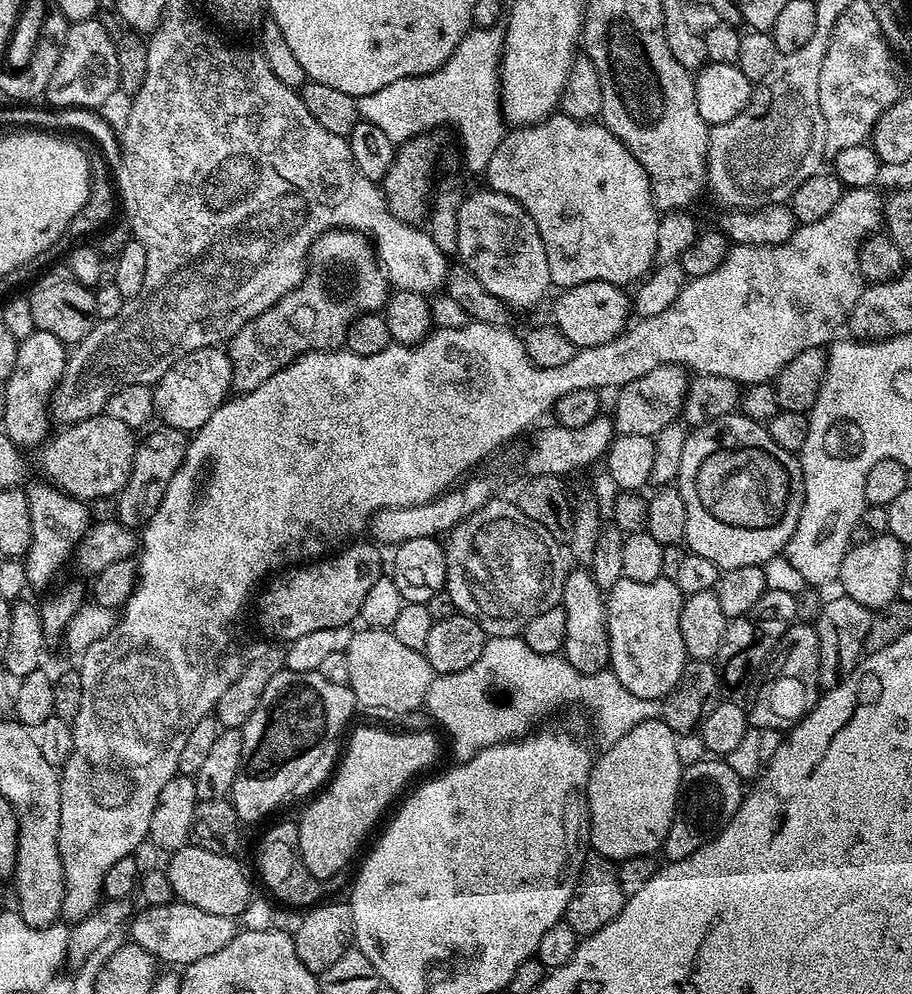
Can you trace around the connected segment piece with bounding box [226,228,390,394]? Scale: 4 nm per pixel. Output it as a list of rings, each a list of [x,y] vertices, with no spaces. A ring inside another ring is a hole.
[[[331,228],[312,243],[306,264],[308,269],[299,286],[286,293],[277,304],[258,314],[258,318],[246,322],[246,326],[242,326],[242,330],[235,332],[227,341],[226,351],[232,363],[232,386],[237,393],[254,391],[306,352],[339,349],[347,341],[348,331],[357,316],[379,313],[388,300],[388,277],[376,259],[373,241],[362,232],[354,232],[351,228]]]

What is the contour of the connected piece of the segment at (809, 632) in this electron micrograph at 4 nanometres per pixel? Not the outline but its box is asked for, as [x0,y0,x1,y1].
[746,622,821,730]

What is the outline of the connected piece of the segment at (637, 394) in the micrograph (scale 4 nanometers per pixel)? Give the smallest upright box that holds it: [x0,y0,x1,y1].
[615,364,689,438]

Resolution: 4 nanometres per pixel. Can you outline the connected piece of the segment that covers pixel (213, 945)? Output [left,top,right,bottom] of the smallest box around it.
[130,902,238,966]

